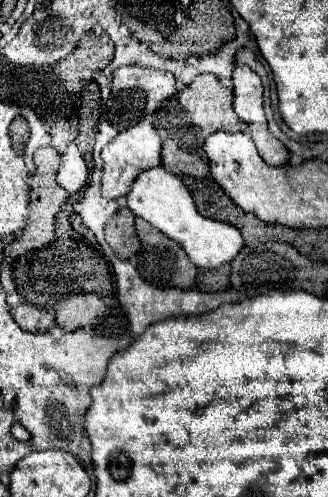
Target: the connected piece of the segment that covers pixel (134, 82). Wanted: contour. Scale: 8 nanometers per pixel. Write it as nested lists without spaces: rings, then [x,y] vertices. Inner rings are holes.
[[[121,66],[113,72],[113,90],[107,102],[109,108],[109,122],[117,124],[117,130],[127,130],[143,120],[143,116],[153,114],[167,98],[177,94],[175,78],[171,72],[143,68],[143,66]]]

